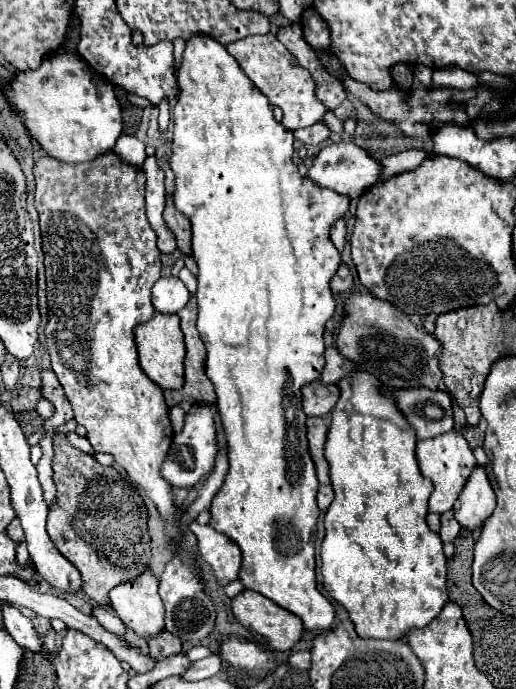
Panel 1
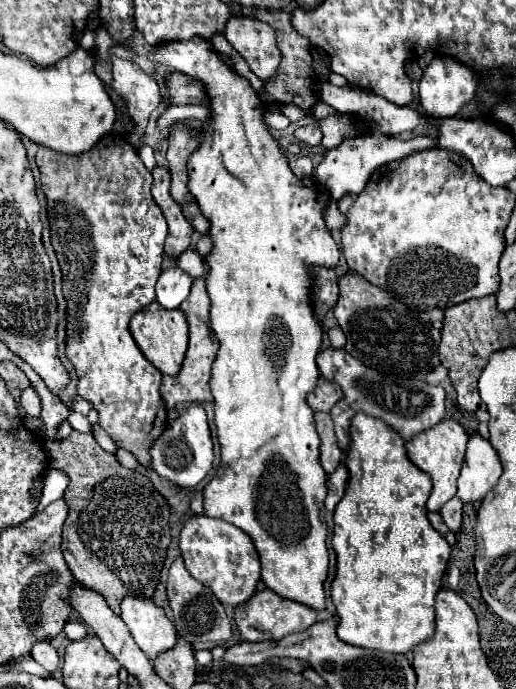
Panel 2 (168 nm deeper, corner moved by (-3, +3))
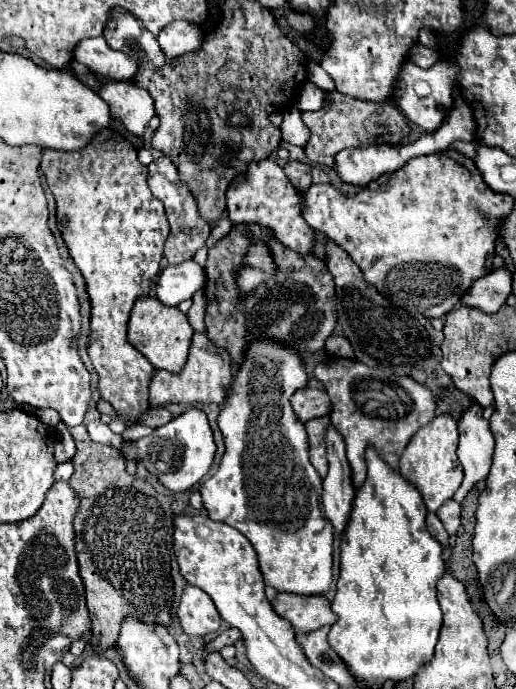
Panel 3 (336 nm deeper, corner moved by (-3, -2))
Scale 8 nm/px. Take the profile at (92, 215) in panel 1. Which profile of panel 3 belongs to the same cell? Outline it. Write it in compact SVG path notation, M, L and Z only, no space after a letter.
M109 128L101 130L81 152L59 152L43 150L41 170L47 178L47 186L57 202L57 228L65 240L65 246L85 278L87 294L91 302L91 326L87 338L87 354L99 376L97 390L103 400L107 400L115 416L109 428L115 434L123 434L131 422L137 422L149 408L149 384L153 378L151 362L139 354L127 340L127 320L129 312L141 296L149 296L153 290L159 262L163 258L163 246L167 240L169 224L165 218L163 204L151 194L147 186L147 166L137 160L137 150L125 138L113 134Z

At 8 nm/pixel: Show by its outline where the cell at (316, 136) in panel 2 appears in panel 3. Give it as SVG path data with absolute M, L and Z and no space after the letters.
M297 108L285 112L283 124L281 124L281 136L283 136L285 142L295 144L295 146L301 146L301 148L309 142L309 136L311 136L309 134L309 128L303 124Z

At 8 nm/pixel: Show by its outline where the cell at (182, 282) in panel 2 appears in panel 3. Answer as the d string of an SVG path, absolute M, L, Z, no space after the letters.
M193 260L167 266L159 274L157 298L165 306L177 306L179 302L189 300L195 294L195 290L199 290L203 284L205 284L205 272Z

